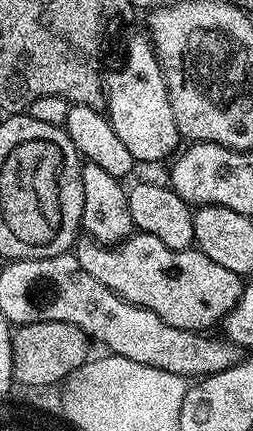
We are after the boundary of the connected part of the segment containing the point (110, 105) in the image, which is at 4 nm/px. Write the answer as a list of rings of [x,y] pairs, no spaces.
[[[142,33],[130,41],[125,68],[108,76],[107,114],[115,134],[122,139],[123,145],[127,145],[131,157],[138,164],[168,160],[178,150],[177,142],[182,142],[183,136],[175,125],[165,78],[148,34]]]

